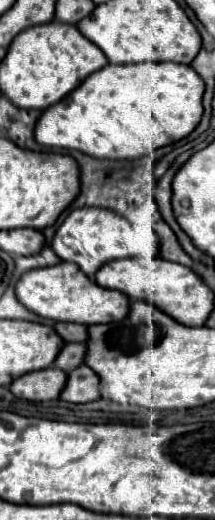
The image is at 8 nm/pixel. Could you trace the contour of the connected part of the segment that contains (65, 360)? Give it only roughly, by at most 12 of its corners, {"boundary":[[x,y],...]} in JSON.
{"boundary":[[67,344],[53,366],[71,372],[83,364],[87,346]]}

